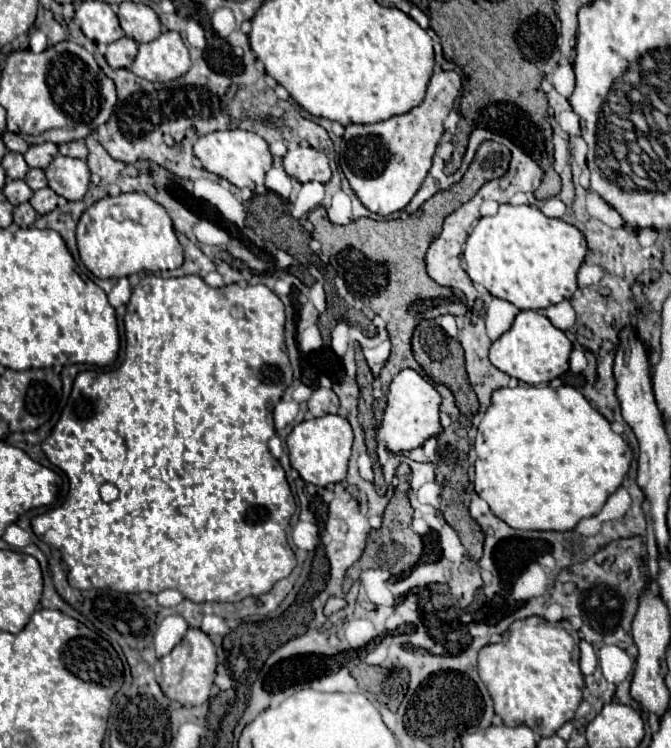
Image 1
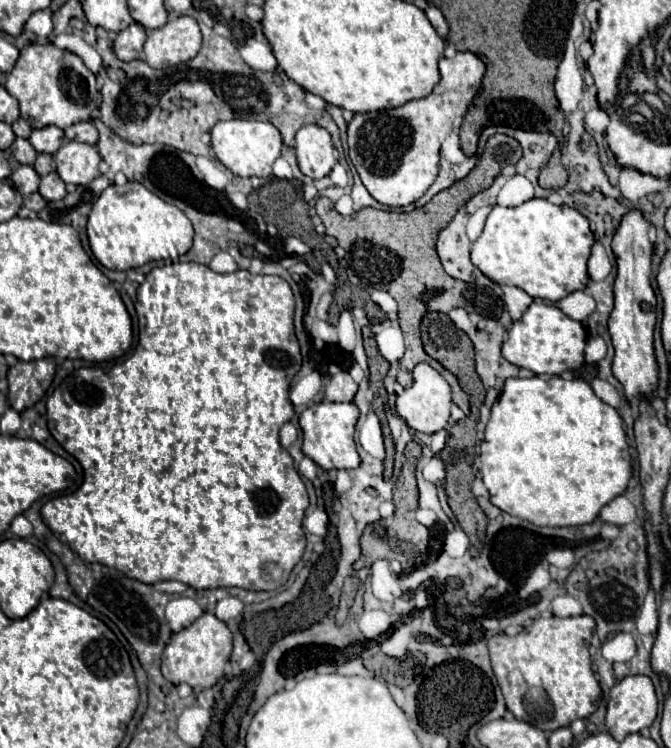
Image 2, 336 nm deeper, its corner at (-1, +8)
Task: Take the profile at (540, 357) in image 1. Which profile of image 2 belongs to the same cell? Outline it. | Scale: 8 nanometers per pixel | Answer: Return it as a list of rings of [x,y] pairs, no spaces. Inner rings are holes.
[[[533,300],[521,320],[513,322],[509,338],[503,344],[503,356],[519,368],[527,368],[535,374],[561,374],[565,370],[577,370],[583,364],[583,348],[587,342],[587,330],[581,322],[565,316],[557,306],[543,300]]]

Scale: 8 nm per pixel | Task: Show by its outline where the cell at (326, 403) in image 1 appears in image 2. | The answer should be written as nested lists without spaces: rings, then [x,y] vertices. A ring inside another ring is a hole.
[[[339,372],[331,376],[331,382],[325,388],[325,398],[329,402],[351,402],[357,392],[357,384],[351,380],[347,372]]]

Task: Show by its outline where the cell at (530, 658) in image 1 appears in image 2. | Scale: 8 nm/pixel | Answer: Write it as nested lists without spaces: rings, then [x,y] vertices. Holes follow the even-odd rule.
[[[591,616],[537,618],[519,634],[495,634],[489,638],[489,654],[495,678],[505,696],[507,710],[517,720],[553,732],[577,718],[593,714],[601,700],[599,682],[591,670],[589,640],[595,628]]]

